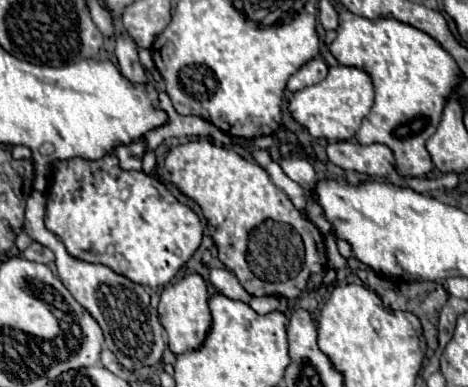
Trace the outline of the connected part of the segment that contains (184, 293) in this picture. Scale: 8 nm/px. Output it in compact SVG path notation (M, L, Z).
M192 273L178 283L166 285L158 303L158 317L168 333L168 347L174 355L184 355L200 349L212 327L212 315L208 309L208 289L204 279Z

